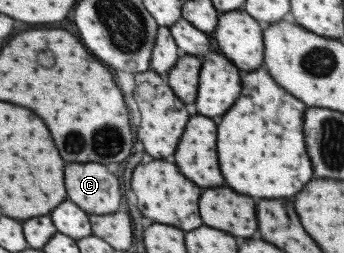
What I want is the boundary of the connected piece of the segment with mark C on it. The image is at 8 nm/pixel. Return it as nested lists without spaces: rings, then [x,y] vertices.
[[[67,163],[63,169],[67,197],[85,213],[105,215],[117,212],[117,179],[101,163]]]

